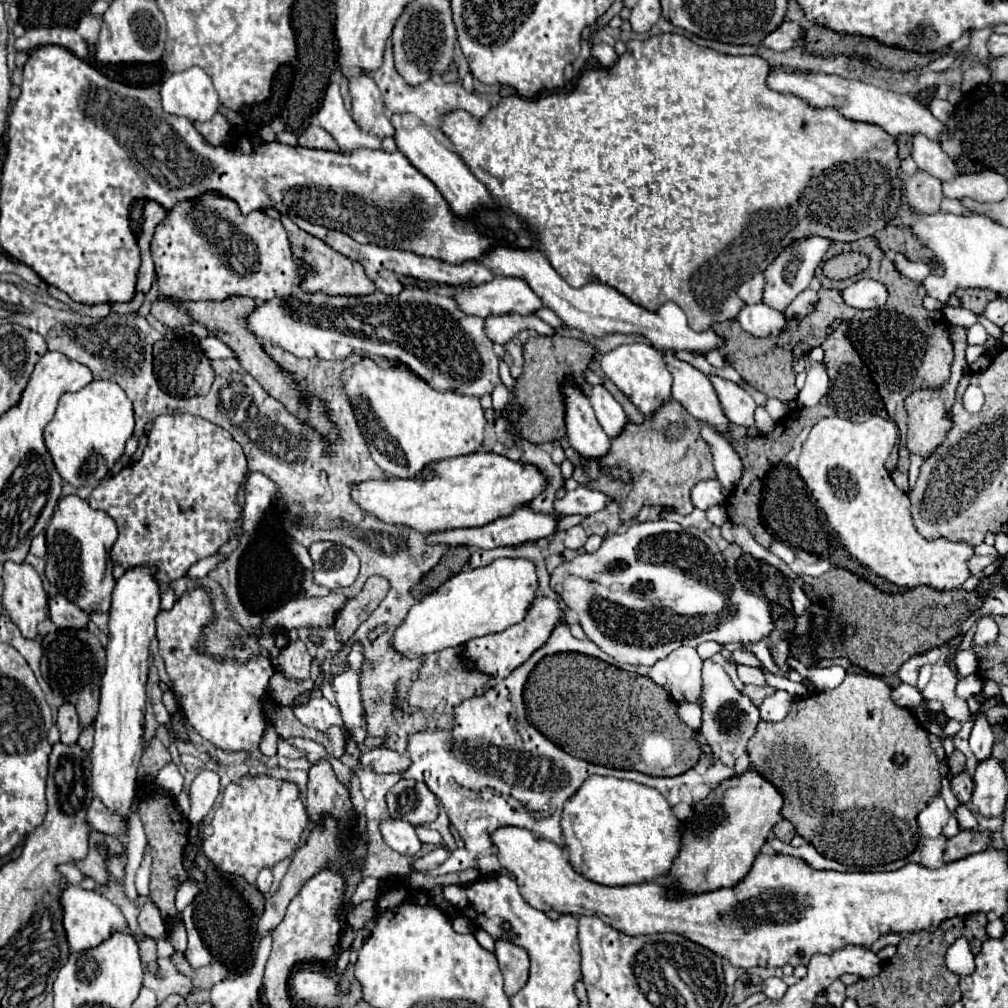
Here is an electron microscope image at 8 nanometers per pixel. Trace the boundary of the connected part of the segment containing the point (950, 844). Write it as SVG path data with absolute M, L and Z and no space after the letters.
M960 831L956 837L946 841L944 863L952 863L964 859L972 853L980 853L990 845L990 835L980 831Z

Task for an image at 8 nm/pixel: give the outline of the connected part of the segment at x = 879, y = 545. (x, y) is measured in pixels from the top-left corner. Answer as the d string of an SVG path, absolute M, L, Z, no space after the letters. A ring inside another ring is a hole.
M874 415L866 423L852 423L842 417L826 417L812 427L808 439L802 445L796 469L806 487L810 489L812 497L816 499L818 507L824 511L828 525L836 531L838 541L854 559L858 559L858 563L862 563L872 573L884 577L886 581L898 587L912 589L918 585L928 585L936 591L958 589L970 577L968 559L974 555L974 547L968 545L966 541L956 541L956 543L948 539L926 541L916 531L910 517L908 495L894 485L890 473L884 467L888 455L896 447L896 441L898 441L898 429L892 419L882 419Z

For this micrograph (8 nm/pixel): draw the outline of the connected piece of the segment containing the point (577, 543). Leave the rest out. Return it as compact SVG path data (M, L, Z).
M576 525L576 527L572 527L572 529L566 531L566 535L564 535L564 545L566 545L568 549L580 549L580 547L584 547L586 539L588 539L588 535L584 533L584 529L582 529L580 525Z

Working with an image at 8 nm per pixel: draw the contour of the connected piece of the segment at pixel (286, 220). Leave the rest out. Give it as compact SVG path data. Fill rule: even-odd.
M282 215L280 221L288 233L294 257L300 259L302 267L306 269L306 277L302 279L300 289L304 289L308 293L324 293L324 295L368 295L376 289L376 285L366 277L366 273L364 273L362 265L358 265L358 261L350 261L348 257L342 257L342 253L330 249L330 245L326 245L324 241L310 237L310 233L302 231L288 215Z

